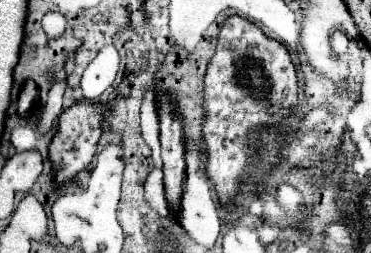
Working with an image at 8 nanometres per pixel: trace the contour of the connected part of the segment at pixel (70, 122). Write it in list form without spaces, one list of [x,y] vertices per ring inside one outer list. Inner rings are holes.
[[[80,100],[80,102],[74,102],[70,108],[62,110],[62,114],[58,116],[58,130],[48,146],[50,160],[52,160],[54,170],[56,170],[56,176],[54,176],[56,188],[64,186],[78,172],[82,172],[90,166],[90,160],[94,158],[94,150],[96,150],[98,140],[102,136],[102,122],[104,122],[106,112],[108,112],[108,108],[104,108],[104,104],[100,104],[100,102]]]

